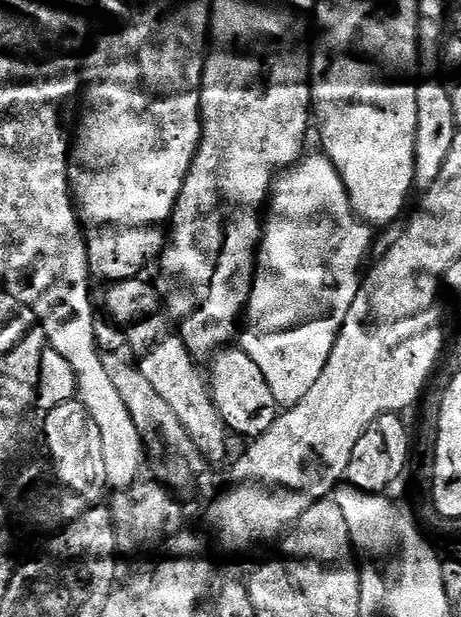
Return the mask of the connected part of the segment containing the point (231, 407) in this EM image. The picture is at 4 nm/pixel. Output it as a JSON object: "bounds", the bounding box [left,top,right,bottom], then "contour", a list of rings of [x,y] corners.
{"bounds":[210,346,278,438],"contour":[[[225,346],[211,357],[210,363],[212,363],[212,376],[210,372],[212,401],[216,404],[224,427],[229,433],[236,435],[237,432],[240,436],[248,436],[247,438],[266,434],[266,430],[274,426],[278,405],[274,398],[274,390],[270,390],[254,358],[246,355],[239,346]]]}

